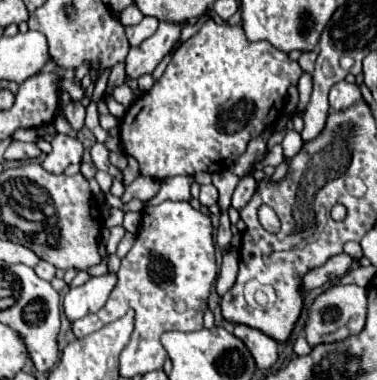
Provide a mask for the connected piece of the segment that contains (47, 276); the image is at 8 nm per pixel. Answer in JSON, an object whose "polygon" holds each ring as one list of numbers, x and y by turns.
{"polygon":[[40,261,40,263,34,267,34,271,36,271,36,275,38,275,40,279,52,281,52,279,54,279,54,273,56,273,56,267,50,265,50,263,46,263,46,261]]}

